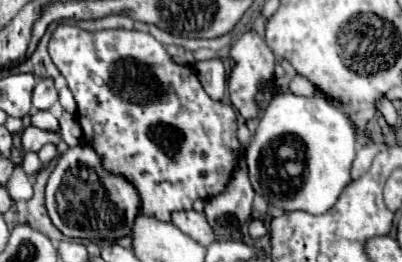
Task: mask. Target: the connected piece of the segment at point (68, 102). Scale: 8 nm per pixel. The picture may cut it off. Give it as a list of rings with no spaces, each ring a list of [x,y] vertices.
[[[62,87],[62,89],[60,89],[60,103],[62,103],[64,111],[76,113],[76,101],[74,101],[74,97],[72,97],[72,93],[70,93],[68,87]]]

